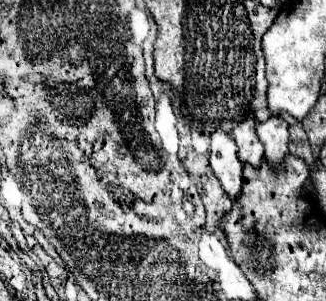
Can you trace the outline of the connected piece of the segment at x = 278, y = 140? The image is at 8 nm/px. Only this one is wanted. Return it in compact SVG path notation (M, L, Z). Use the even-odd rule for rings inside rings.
M269 117L265 123L257 125L257 135L265 145L265 161L277 169L289 153L289 131L281 117Z

